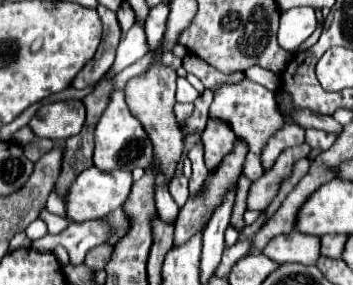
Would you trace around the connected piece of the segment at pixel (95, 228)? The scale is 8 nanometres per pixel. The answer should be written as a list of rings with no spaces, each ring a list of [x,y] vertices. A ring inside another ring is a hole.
[[[106,219],[86,221],[86,223],[70,223],[60,235],[46,235],[32,242],[32,248],[44,252],[53,252],[55,247],[62,245],[70,253],[70,261],[74,265],[84,263],[84,255],[88,249],[106,243],[114,235],[112,227]]]

